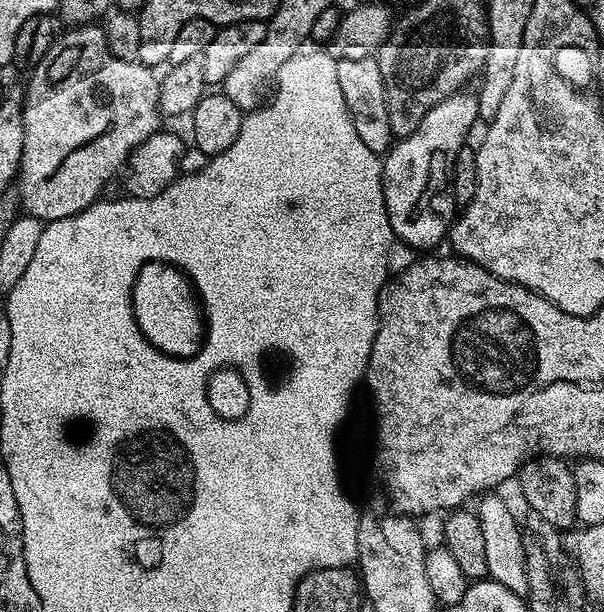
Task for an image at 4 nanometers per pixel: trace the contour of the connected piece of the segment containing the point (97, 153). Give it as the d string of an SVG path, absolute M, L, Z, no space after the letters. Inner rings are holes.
M98 24L66 28L63 34L61 31L60 36L55 37L53 44L48 48L48 52L43 56L42 61L33 67L31 74L34 75L30 78L30 87L25 87L24 101L22 103L26 135L24 136L22 162L18 166L16 175L16 193L21 209L29 217L38 218L45 224L68 216L76 216L80 212L84 212L89 206L93 206L95 202L103 197L102 189L109 184L110 177L118 169L121 168L122 170L127 165L128 157L137 149L138 145L160 130L160 124L158 124L158 118L160 119L158 109L158 84L160 78L151 67L144 65L143 62L120 59L119 56L114 56L109 50L109 44L106 42L106 33L103 27Z

